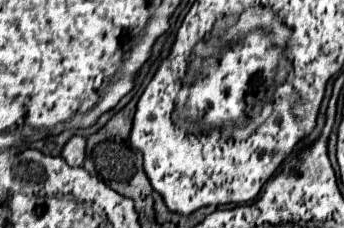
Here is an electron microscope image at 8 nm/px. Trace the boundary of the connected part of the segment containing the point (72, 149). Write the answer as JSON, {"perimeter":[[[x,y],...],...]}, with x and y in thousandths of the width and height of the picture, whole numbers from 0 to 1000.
{"perimeter":[[[209,592],[209,601],[192,618],[192,636],[186,636],[186,654],[180,654],[174,680],[192,697],[198,724],[227,732],[227,724],[238,724],[238,706],[244,706],[244,654],[250,654],[250,610],[233,601],[233,592]]]}

